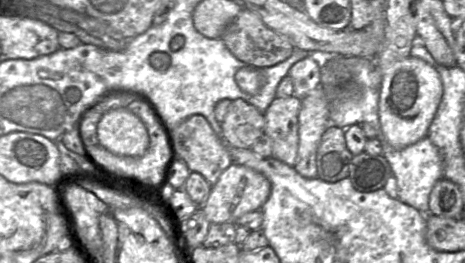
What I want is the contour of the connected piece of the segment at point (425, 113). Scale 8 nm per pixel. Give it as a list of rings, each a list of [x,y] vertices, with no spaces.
[[[409,56],[393,64],[381,77],[379,118],[385,140],[402,149],[427,137],[443,96],[443,84],[437,70],[426,61]]]

